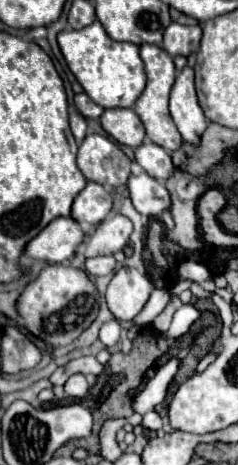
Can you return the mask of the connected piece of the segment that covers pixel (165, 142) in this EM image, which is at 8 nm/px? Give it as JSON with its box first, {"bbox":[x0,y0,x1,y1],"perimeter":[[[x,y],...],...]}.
{"bbox":[134,43,182,151],"perimeter":[[[144,43],[140,47],[140,57],[146,65],[146,75],[148,75],[148,85],[146,89],[142,91],[142,95],[138,97],[136,105],[134,105],[134,111],[138,113],[138,117],[142,119],[144,127],[146,127],[146,135],[160,147],[164,147],[166,151],[178,151],[180,145],[182,145],[182,137],[170,117],[170,111],[168,111],[168,99],[170,99],[170,89],[176,81],[176,69],[174,69],[174,61],[172,57],[162,49],[162,47],[156,47],[156,45],[148,45]]]}

